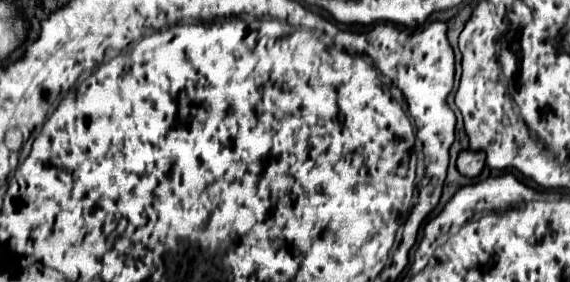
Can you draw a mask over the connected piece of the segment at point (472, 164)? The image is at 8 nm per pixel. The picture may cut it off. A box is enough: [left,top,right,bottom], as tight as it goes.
[457,150,485,178]

